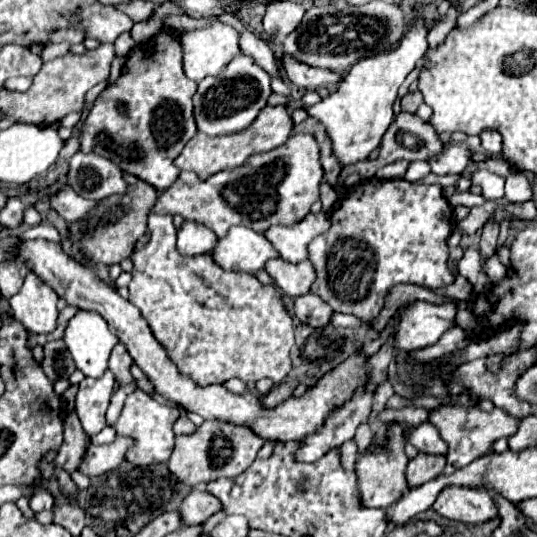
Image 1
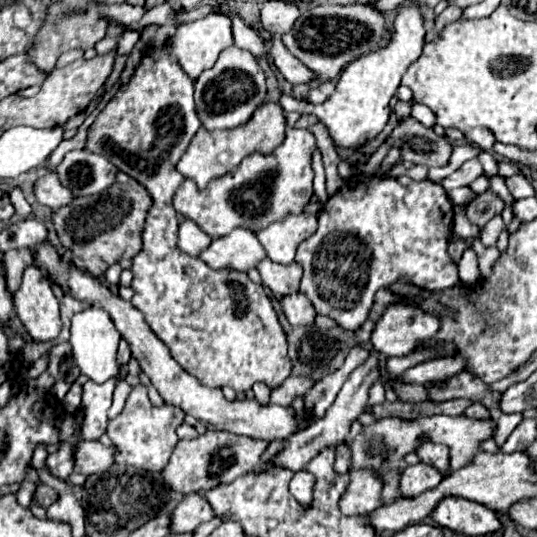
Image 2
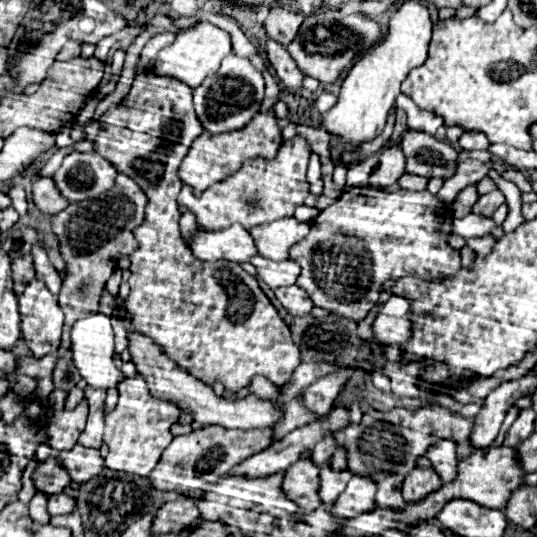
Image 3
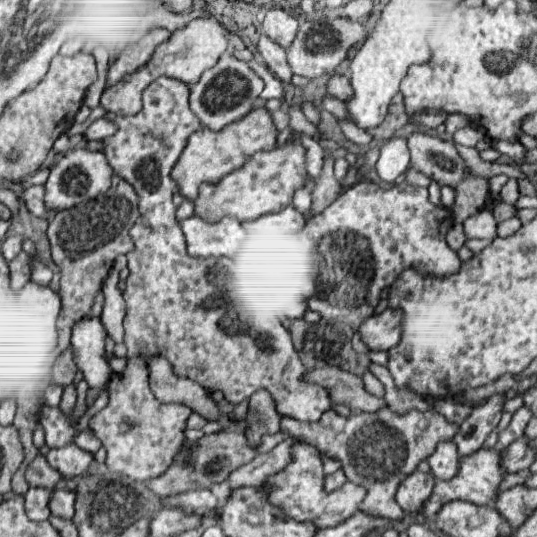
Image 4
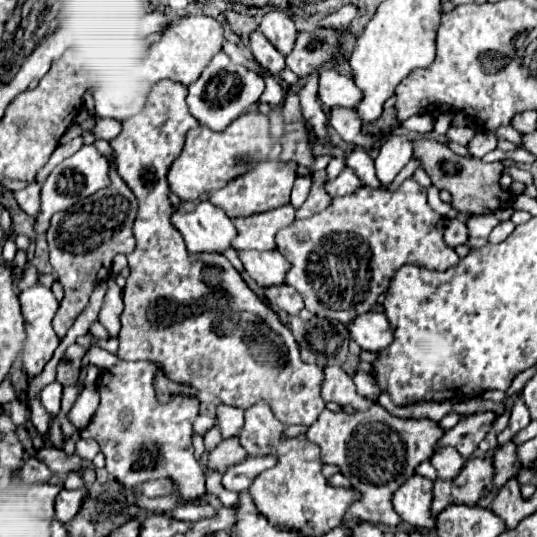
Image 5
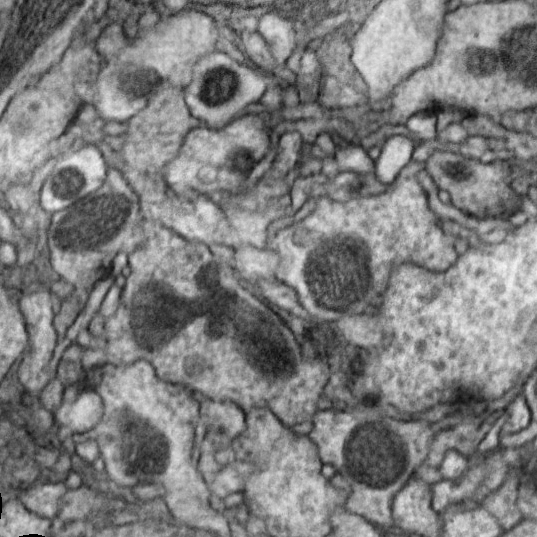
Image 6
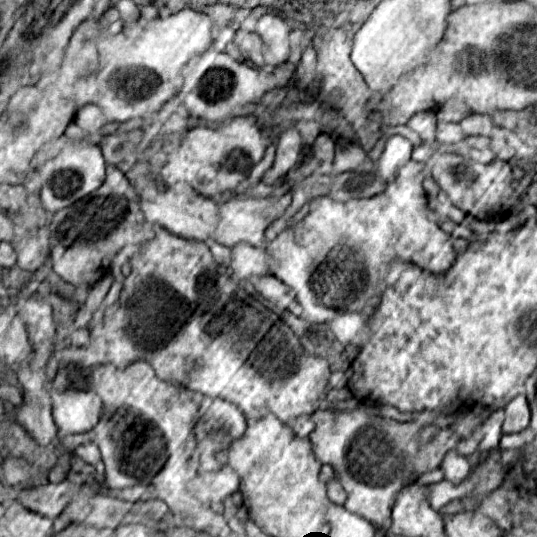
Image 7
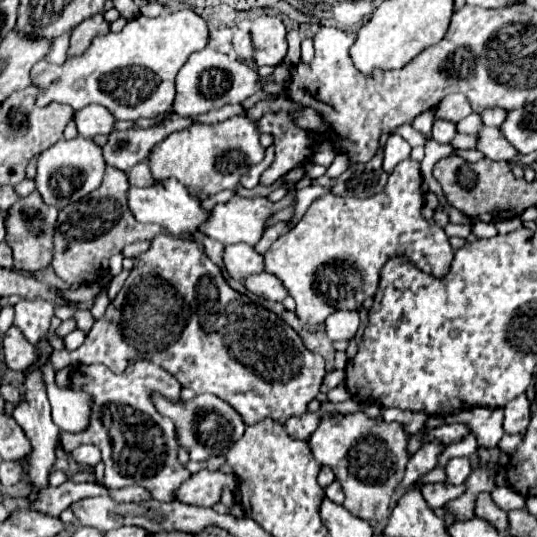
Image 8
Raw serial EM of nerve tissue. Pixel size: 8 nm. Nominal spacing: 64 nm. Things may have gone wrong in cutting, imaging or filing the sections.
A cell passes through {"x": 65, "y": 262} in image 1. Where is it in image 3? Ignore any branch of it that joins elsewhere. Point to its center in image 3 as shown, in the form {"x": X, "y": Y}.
{"x": 165, "y": 381}

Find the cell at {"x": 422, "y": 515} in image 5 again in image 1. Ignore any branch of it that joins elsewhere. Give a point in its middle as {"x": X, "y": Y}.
{"x": 424, "y": 468}

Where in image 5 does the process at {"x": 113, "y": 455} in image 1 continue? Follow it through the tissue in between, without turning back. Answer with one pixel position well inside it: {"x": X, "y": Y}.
{"x": 55, "y": 459}

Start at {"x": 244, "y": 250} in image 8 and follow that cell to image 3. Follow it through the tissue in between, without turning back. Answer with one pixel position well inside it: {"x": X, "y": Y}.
{"x": 278, "y": 274}

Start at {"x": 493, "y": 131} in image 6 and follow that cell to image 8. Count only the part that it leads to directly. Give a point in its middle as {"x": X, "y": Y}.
{"x": 470, "y": 125}

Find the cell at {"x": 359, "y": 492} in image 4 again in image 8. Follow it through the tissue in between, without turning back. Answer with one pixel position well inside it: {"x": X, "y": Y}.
{"x": 277, "y": 476}

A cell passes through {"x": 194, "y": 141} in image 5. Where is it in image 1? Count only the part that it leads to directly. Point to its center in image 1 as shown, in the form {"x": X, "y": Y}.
{"x": 203, "y": 155}

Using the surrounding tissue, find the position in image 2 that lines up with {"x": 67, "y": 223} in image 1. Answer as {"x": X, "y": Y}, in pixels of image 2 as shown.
{"x": 62, "y": 215}

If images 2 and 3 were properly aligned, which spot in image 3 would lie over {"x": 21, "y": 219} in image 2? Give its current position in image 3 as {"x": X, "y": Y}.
{"x": 28, "y": 224}

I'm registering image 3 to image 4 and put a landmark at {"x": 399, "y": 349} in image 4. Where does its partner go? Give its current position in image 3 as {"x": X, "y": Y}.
{"x": 400, "y": 342}

